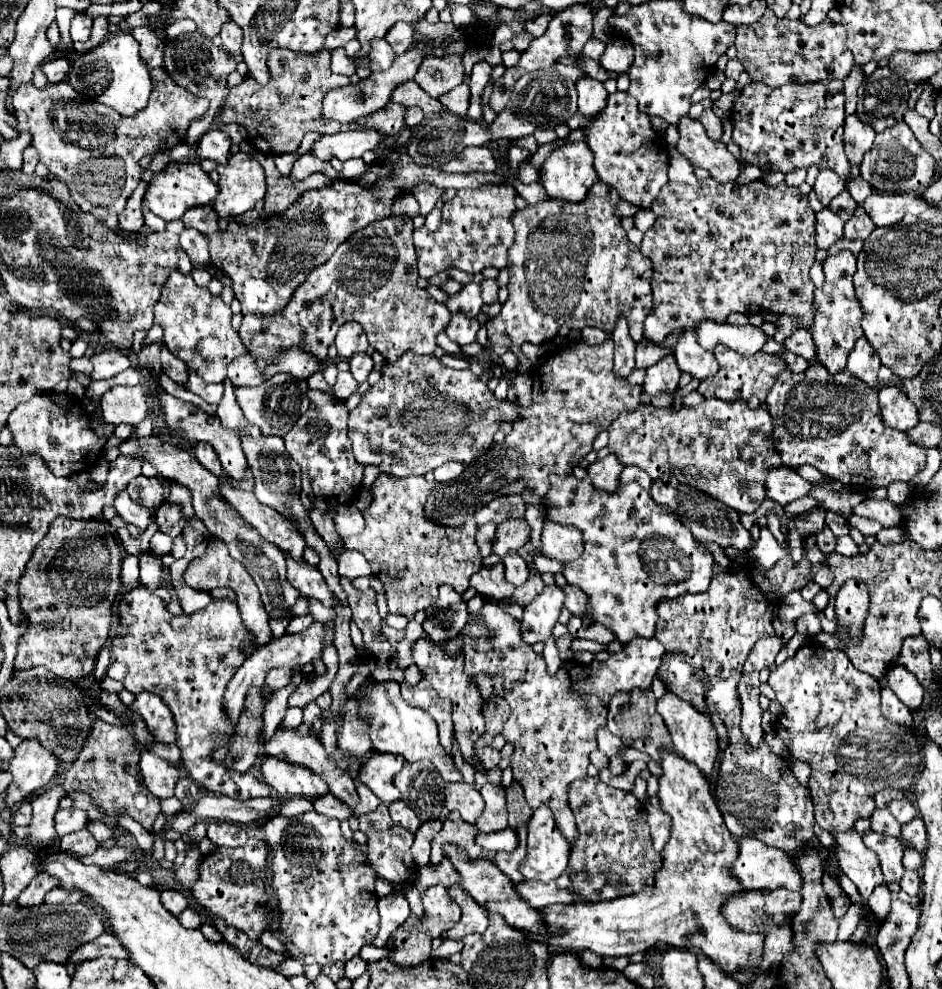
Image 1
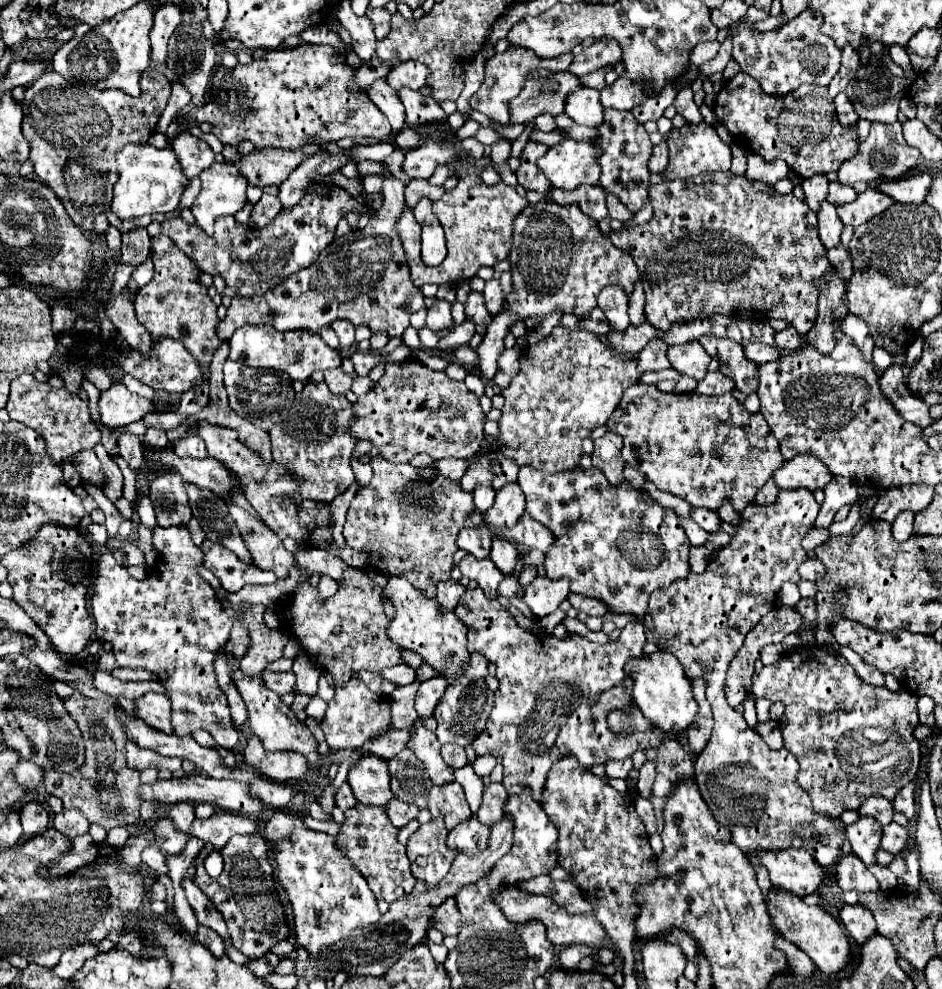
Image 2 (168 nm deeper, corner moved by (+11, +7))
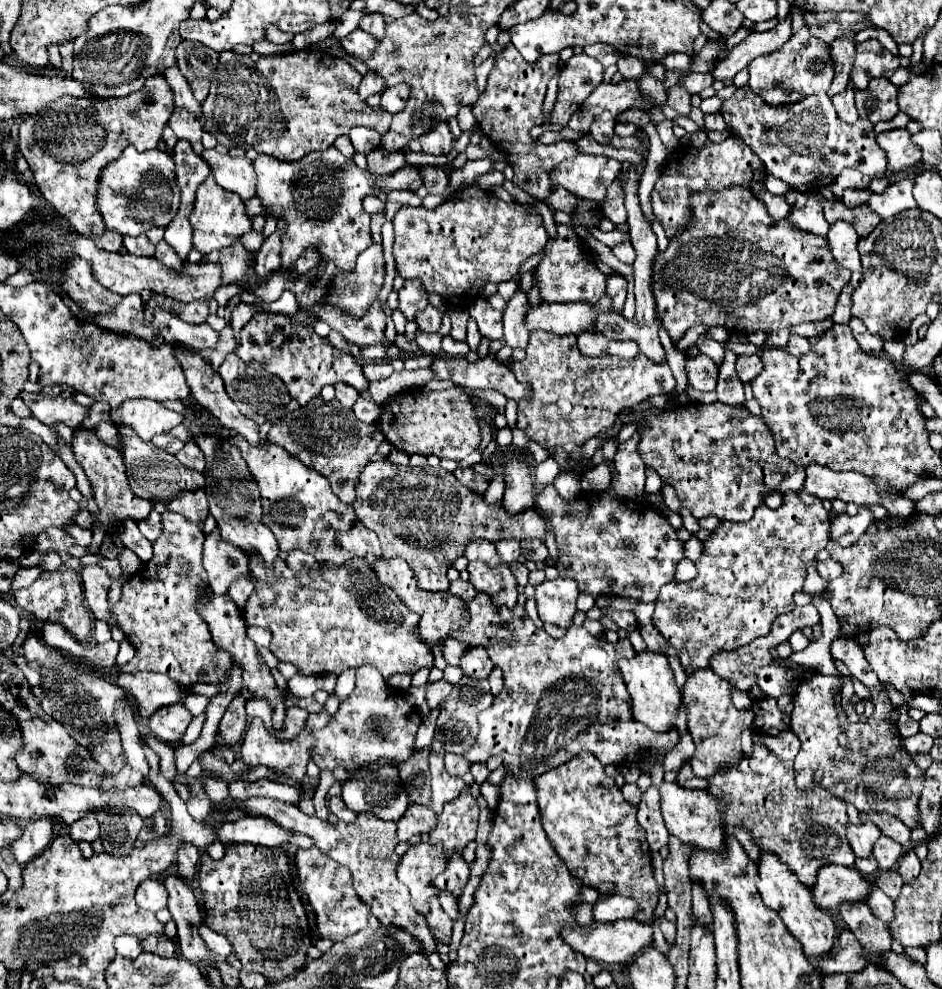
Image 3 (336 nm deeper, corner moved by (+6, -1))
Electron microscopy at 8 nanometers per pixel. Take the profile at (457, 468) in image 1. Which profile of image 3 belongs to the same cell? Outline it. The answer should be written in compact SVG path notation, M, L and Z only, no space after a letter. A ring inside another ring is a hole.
M467 467L467 469L457 469L453 475L455 475L467 489L471 489L471 491L475 491L475 493L485 493L485 489L487 489L487 485L489 485L489 477L475 473L471 467Z

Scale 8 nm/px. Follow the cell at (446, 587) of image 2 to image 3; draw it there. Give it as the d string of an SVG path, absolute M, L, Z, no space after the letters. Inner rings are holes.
M457 579L457 581L451 581L451 585L449 585L449 591L453 593L453 595L457 595L457 597L461 597L465 603L469 603L475 595L477 595L477 589L469 583L469 581L461 581L461 579Z

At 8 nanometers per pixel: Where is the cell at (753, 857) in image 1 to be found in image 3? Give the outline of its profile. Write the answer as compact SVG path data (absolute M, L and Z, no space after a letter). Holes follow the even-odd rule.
M827 865L819 869L813 885L815 903L825 911L835 911L841 903L867 903L873 879L861 871L843 865Z

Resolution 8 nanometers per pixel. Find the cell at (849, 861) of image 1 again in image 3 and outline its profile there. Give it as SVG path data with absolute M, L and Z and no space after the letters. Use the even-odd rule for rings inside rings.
M873 889L867 905L869 905L869 909L873 911L873 915L875 915L877 919L881 919L885 925L889 925L889 923L893 921L893 899L887 897L883 891Z

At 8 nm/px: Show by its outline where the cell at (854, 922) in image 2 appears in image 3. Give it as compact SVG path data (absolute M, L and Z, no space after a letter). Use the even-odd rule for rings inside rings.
M843 929L833 951L829 955L817 957L817 967L821 973L855 973L865 967L861 945L849 929Z

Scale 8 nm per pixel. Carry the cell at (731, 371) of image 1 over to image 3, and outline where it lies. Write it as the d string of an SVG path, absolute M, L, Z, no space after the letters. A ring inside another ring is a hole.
M705 339L705 341L701 341L699 345L697 345L697 349L701 351L701 353L705 353L705 355L709 355L715 363L721 363L723 361L723 345L721 343L717 343L717 341L713 341L713 339Z

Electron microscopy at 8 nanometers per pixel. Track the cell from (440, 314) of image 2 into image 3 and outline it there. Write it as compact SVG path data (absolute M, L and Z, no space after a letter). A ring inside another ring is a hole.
M427 305L423 311L419 311L415 315L415 323L417 323L419 329L423 329L427 333L435 333L439 329L439 325L441 325L441 317L443 315L441 315L441 311L437 307Z

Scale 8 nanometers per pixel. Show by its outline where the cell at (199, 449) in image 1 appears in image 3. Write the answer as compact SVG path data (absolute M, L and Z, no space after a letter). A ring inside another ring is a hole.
M185 443L185 447L175 455L185 467L193 469L193 471L203 471L205 469L205 459L203 459L203 453L201 449L195 445L195 443Z

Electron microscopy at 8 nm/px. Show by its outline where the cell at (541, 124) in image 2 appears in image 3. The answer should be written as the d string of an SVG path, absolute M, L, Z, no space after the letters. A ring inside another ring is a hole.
M573 55L559 73L559 91L551 123L567 125L571 115L585 103L591 91L603 81L603 65L589 55Z

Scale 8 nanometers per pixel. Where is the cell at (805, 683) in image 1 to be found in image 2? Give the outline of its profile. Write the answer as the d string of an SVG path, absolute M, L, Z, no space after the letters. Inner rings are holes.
M806 645L794 649L780 657L774 665L764 665L762 671L754 673L752 679L752 695L766 697L772 703L784 703L784 715L778 721L784 749L788 749L800 763L798 783L810 795L812 807L816 813L826 815L830 819L840 817L846 809L858 809L862 801L870 795L882 795L886 799L894 799L894 795L908 785L920 767L920 743L914 739L916 723L898 723L890 719L882 719L880 713L918 713L916 701L908 689L900 693L892 693L884 687L864 685L854 667L838 653L828 651L820 645Z

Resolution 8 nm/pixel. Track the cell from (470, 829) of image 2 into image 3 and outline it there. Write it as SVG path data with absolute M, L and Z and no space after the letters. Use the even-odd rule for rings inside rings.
M455 853L453 859L449 859L447 869L435 879L435 887L439 891L449 891L455 899L459 899L467 881L469 881L469 865L459 853Z

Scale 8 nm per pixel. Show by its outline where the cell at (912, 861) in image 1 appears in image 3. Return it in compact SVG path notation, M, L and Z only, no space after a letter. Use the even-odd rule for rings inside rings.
M869 855L869 857L865 857L865 859L857 859L857 861L855 861L855 867L857 867L859 871L863 871L865 875L877 873L877 861L873 859L873 855Z

